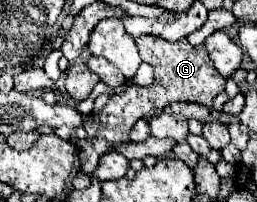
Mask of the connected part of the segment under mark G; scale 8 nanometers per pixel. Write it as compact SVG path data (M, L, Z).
M136 37L136 45L140 51L140 57L146 59L156 73L156 79L152 83L152 87L134 87L134 85L126 85L122 93L116 93L110 97L110 101L106 103L106 107L94 115L94 121L86 121L84 129L87 136L85 139L77 141L78 155L80 155L80 163L82 163L82 171L86 175L90 175L96 167L98 161L104 153L108 153L114 145L120 145L128 139L128 133L134 125L134 121L148 117L154 109L164 109L170 103L200 103L206 107L214 107L214 97L224 91L226 79L220 77L220 73L216 73L208 53L204 47L194 49L186 39L180 41L164 41L160 37Z

